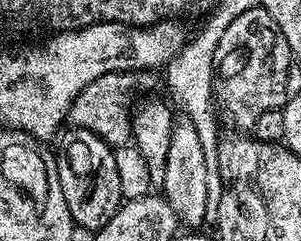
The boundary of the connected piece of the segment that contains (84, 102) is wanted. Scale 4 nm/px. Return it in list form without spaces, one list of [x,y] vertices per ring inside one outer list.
[[[151,70],[101,74],[101,78],[89,82],[89,86],[85,86],[85,90],[81,90],[81,94],[77,94],[67,115],[70,127],[93,130],[93,134],[100,136],[106,144],[110,144],[114,149],[127,146],[132,139],[131,118],[133,105],[136,103],[135,95],[138,92],[149,91],[155,84],[155,76],[156,73]]]

